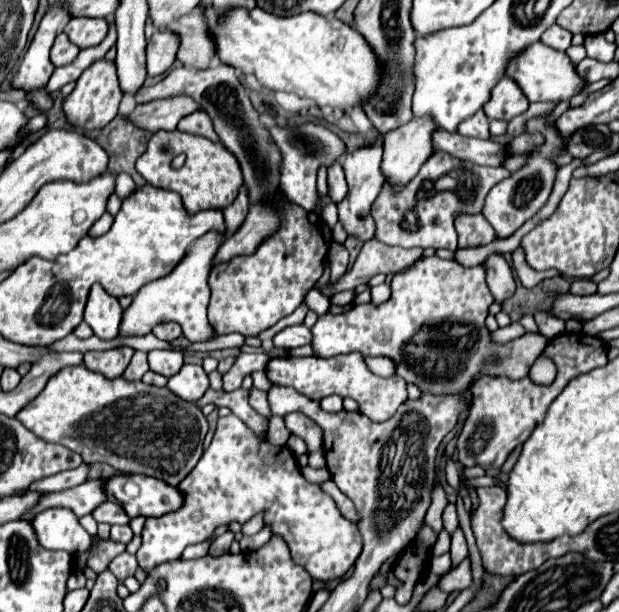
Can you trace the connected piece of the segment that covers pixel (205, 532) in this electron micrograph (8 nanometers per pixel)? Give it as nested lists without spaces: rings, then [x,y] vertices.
[[[236,416],[218,418],[218,426],[210,446],[204,450],[196,468],[178,484],[178,492],[182,492],[184,500],[178,510],[168,512],[160,518],[146,518],[142,530],[142,546],[136,552],[138,566],[146,574],[164,562],[178,560],[188,544],[198,544],[208,540],[218,526],[226,526],[232,522],[246,524],[256,514],[264,514],[264,526],[270,526],[272,534],[282,536],[282,540],[290,548],[292,560],[302,568],[306,568],[312,580],[328,584],[332,580],[342,578],[356,564],[362,552],[362,536],[358,526],[350,524],[350,520],[346,520],[340,514],[330,494],[326,494],[318,484],[310,484],[308,480],[304,480],[296,456],[290,452],[290,448],[272,446],[264,434],[258,436]]]

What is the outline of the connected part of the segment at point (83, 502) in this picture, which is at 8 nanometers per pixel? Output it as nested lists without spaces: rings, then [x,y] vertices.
[[[102,478],[98,480],[86,480],[80,486],[74,486],[70,490],[62,492],[46,492],[38,500],[34,508],[30,508],[22,520],[32,520],[36,514],[48,510],[48,508],[68,508],[72,510],[78,518],[90,514],[100,502],[106,500],[104,488],[102,488]]]

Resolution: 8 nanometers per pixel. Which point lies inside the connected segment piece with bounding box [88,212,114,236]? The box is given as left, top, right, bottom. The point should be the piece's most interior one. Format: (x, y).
(103, 223)

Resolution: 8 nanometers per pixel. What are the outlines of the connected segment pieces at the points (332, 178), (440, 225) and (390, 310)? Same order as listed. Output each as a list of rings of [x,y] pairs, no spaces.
[[[340,164],[330,166],[330,172],[328,172],[328,196],[330,196],[330,200],[338,204],[344,200],[346,192],[348,192],[348,184],[346,184],[342,166]]]
[[[434,152],[400,192],[394,192],[386,182],[372,204],[372,218],[376,222],[376,238],[388,246],[402,248],[448,248],[456,250],[454,220],[458,214],[480,214],[484,198],[498,180],[508,178],[510,172],[502,168],[478,166],[468,160],[450,156],[448,152]]]
[[[438,256],[420,258],[416,266],[404,274],[392,278],[392,296],[382,304],[358,304],[346,314],[332,316],[324,314],[312,328],[312,346],[318,356],[330,358],[338,354],[360,352],[366,356],[386,356],[396,366],[396,376],[404,378],[408,384],[416,384],[420,392],[434,396],[458,394],[470,388],[476,376],[506,376],[510,380],[520,380],[528,376],[534,360],[544,352],[548,340],[542,334],[526,334],[518,340],[496,344],[486,328],[488,308],[494,302],[492,292],[486,286],[486,272],[482,266],[460,266],[454,260],[442,260]]]

